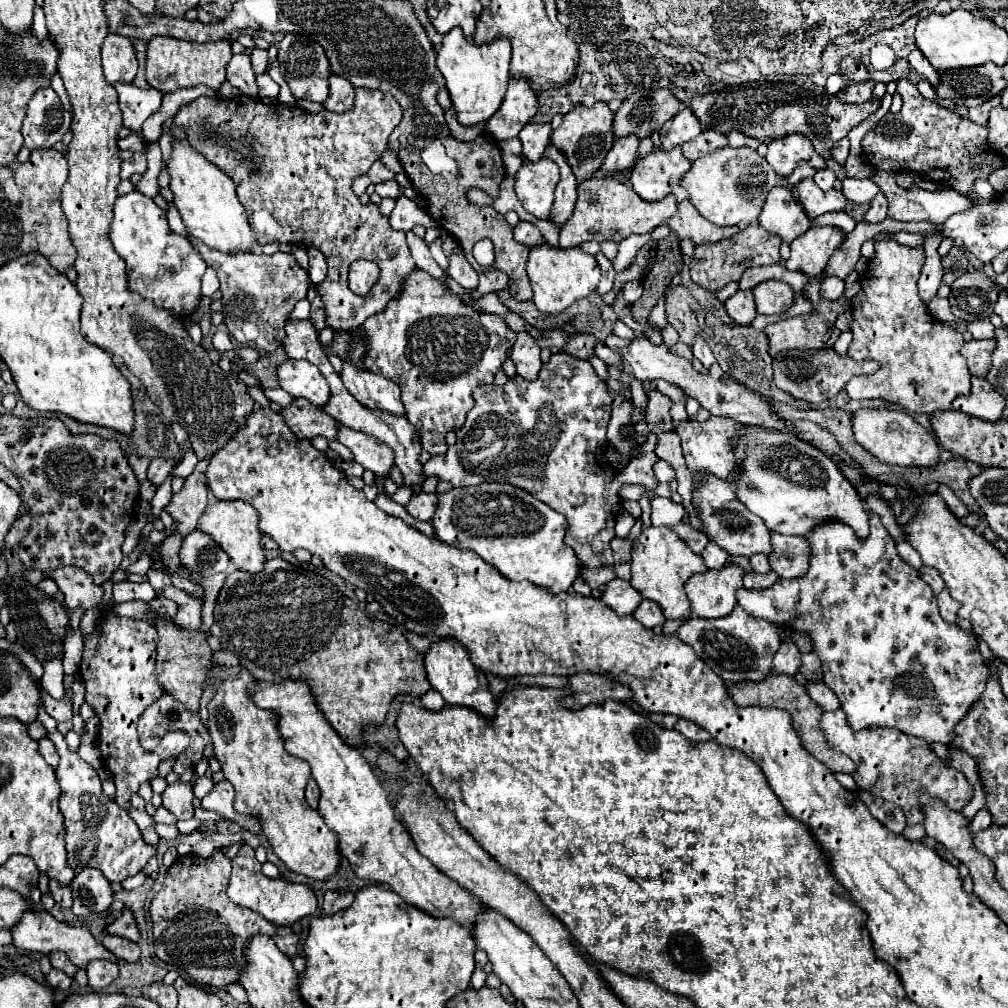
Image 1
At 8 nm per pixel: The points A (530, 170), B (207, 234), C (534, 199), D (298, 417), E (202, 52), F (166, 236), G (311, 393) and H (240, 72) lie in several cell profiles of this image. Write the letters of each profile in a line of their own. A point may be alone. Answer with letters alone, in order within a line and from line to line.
A C
B
D
E
F
G
H

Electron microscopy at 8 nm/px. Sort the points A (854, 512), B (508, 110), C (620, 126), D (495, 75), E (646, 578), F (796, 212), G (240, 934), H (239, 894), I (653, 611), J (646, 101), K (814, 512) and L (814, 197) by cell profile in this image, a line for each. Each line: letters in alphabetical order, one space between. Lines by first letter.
A K
B
C J
D
E
F
G
H
I
L

